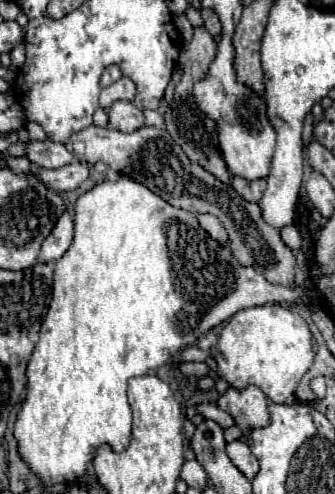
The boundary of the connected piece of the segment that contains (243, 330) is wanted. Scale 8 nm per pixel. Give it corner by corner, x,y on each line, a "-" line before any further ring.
281,304
253,306
237,312
221,330
217,350
223,360
217,360
221,378
233,388
245,388
249,384
259,386
273,402
283,404
291,400
301,378
313,366
313,334
297,312

